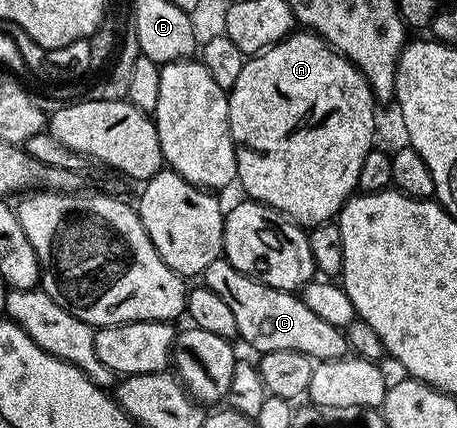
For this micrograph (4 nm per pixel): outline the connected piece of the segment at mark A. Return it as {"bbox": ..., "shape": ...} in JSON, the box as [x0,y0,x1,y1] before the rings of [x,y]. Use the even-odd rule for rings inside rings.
{"bbox":[227,29,378,229],"shape":[[[297,29],[286,39],[280,39],[274,43],[272,47],[267,47],[264,51],[259,51],[256,55],[246,58],[235,85],[227,94],[229,96],[229,128],[237,158],[236,182],[239,187],[241,183],[242,189],[245,190],[244,194],[257,203],[274,207],[279,213],[287,216],[292,223],[300,223],[306,229],[336,220],[337,216],[341,214],[342,207],[358,190],[357,182],[359,181],[359,169],[363,169],[363,157],[367,157],[367,153],[374,150],[375,147],[373,134],[377,131],[378,104],[375,102],[373,91],[369,88],[369,82],[363,77],[361,70],[350,59],[344,59],[334,47],[329,46],[325,40],[314,35],[312,31]]]}

